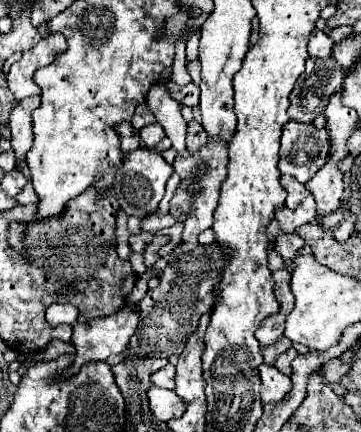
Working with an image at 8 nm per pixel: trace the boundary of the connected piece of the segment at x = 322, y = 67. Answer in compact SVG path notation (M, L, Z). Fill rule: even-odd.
M308 57L306 71L298 77L290 93L288 115L294 121L312 123L318 113L328 105L328 97L342 85L342 71L334 59ZM300 99L304 105L300 105ZM308 99L308 103L306 103Z

